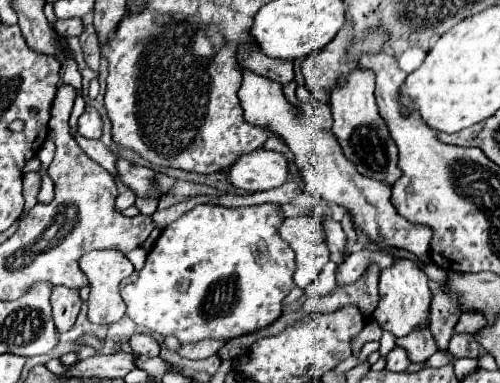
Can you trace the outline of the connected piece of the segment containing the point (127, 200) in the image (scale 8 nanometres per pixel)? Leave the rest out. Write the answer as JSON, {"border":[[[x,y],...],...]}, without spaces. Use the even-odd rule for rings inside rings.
{"border":[[[128,188],[120,189],[119,195],[115,201],[115,208],[122,212],[123,209],[126,209],[127,207],[133,205],[136,200],[136,195],[133,191],[131,191]]]}

